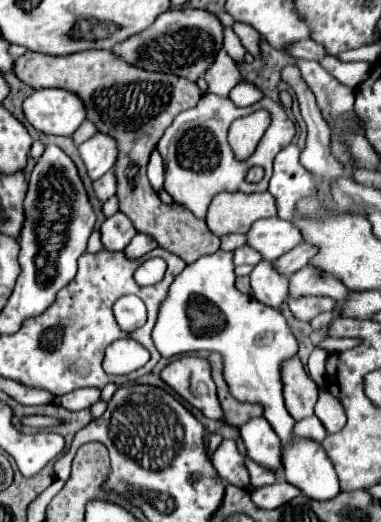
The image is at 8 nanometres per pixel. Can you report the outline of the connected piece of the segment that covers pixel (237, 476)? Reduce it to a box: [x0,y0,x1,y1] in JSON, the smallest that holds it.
[215,440,249,488]

